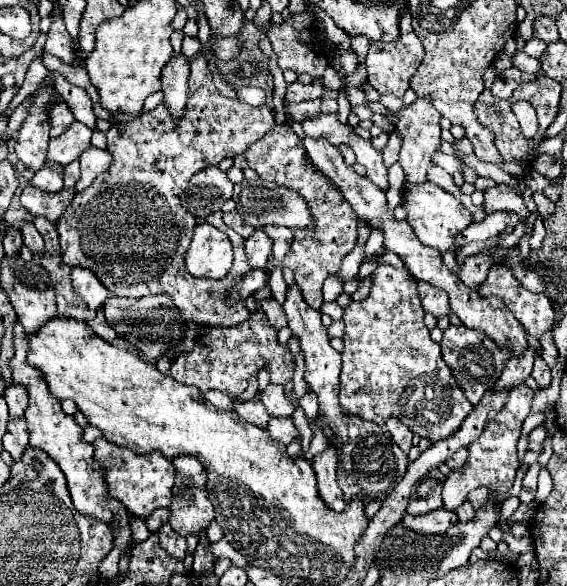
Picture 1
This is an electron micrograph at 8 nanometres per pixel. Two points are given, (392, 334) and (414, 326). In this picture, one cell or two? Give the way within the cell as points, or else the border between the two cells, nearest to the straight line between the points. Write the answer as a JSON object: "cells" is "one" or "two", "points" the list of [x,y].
{"cells":"one","points":[[403,329]]}

